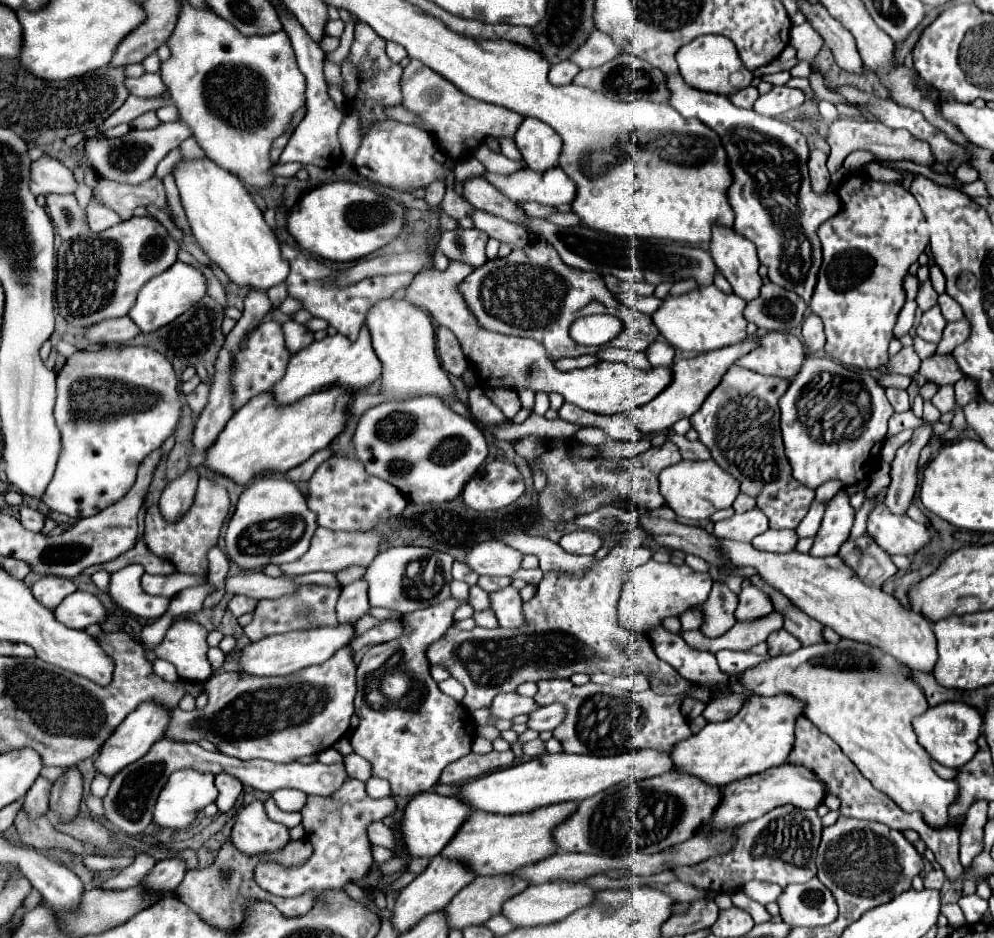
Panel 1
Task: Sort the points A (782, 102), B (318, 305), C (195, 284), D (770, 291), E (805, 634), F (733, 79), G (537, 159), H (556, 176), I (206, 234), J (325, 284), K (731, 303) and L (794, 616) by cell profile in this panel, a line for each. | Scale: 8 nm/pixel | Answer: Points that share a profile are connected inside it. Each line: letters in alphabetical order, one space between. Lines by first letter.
A
B J
C
D
E L
F
G
H
I
K

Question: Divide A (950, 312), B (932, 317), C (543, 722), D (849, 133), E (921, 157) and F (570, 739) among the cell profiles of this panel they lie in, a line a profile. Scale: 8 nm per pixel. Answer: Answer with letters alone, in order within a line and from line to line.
A
B
C
D E
F

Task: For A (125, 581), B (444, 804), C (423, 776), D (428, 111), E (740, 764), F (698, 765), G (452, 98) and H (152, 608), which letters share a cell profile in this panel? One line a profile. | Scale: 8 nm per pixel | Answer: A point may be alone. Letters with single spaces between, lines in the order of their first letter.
A H
B
C
D G
E F

